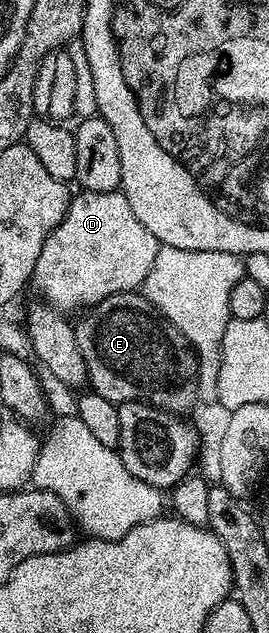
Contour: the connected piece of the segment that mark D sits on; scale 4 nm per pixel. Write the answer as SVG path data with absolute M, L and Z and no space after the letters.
M119 190L79 192L37 256L33 286L43 293L42 301L58 311L78 311L114 294L138 291L157 260L160 245L153 232L133 216L129 200Z

